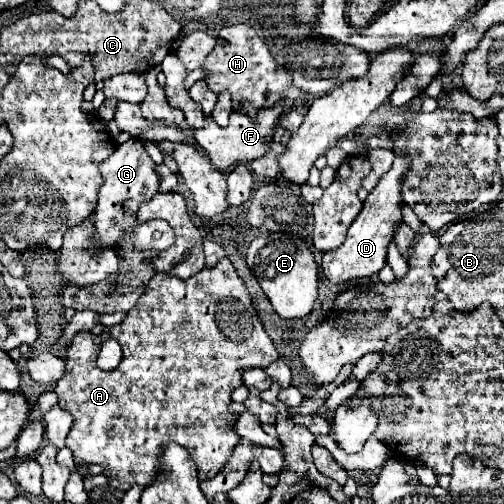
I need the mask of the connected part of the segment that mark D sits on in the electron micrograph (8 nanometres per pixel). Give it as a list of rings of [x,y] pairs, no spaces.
[[[395,158],[391,170],[387,174],[383,174],[383,178],[375,186],[375,190],[367,196],[361,214],[355,218],[355,222],[351,224],[351,228],[347,232],[345,242],[339,248],[323,254],[323,272],[333,284],[341,284],[341,282],[347,282],[353,278],[371,276],[385,266],[387,244],[393,238],[395,224],[401,222],[401,208],[399,208],[403,204],[401,178],[405,176],[407,168],[409,168],[409,160]]]

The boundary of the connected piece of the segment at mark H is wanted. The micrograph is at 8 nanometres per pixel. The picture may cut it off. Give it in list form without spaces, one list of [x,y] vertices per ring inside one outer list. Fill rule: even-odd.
[[[249,24],[225,26],[215,48],[205,58],[203,70],[207,72],[205,80],[215,94],[229,90],[231,96],[241,102],[239,106],[243,112],[249,114],[255,114],[261,106],[273,106],[277,100],[285,98],[285,90],[291,86],[291,74],[273,60],[263,38],[259,38]]]

